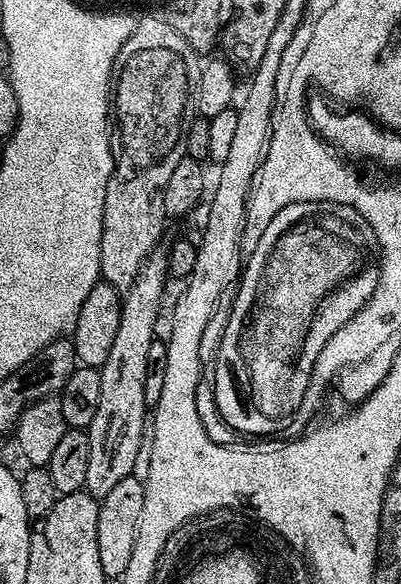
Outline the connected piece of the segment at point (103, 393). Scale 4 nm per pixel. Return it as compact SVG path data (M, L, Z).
M155 251L141 265L139 275L124 292L121 303L118 332L114 346L105 364L99 367L99 410L95 411L87 430L91 443L90 462L87 463L86 492L100 501L115 487L116 483L130 476L136 460L141 435L147 422L149 407L144 395L144 380L147 375L148 348L156 340L155 320L162 303L162 293L168 276L168 256Z

